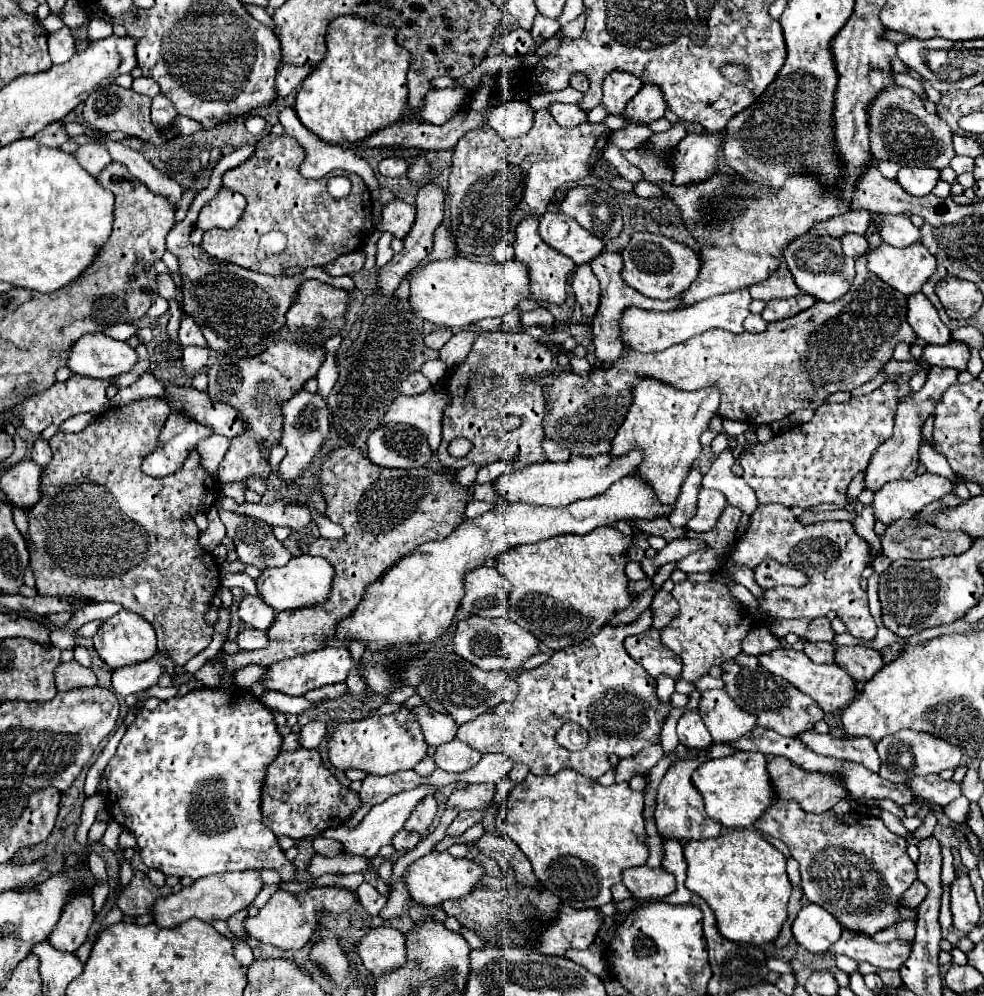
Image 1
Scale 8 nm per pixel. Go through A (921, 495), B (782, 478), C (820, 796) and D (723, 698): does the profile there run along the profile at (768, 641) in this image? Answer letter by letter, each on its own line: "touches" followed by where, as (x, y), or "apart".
A: apart
B: apart
C: apart
D: apart

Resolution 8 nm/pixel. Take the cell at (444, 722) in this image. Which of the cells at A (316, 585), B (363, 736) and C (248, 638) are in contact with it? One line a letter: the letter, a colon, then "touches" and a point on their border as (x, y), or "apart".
A: apart
B: touches (420, 728)
C: apart

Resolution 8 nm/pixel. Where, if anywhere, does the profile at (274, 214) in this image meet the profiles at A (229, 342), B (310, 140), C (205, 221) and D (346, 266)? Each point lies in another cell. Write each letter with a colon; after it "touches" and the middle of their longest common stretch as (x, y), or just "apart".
A: touches (237, 264)
B: touches (326, 174)
C: touches (239, 217)
D: touches (340, 257)

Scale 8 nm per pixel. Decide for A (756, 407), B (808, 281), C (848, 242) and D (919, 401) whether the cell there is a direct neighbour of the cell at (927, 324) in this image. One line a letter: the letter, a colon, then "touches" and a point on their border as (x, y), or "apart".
A: touches (907, 321)
B: apart
C: apart
D: apart

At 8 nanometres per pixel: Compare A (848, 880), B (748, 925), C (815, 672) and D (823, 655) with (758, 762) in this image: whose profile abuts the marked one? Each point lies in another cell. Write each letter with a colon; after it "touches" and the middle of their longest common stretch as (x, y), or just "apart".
A: touches (763, 812)
B: touches (738, 827)
C: apart
D: apart

